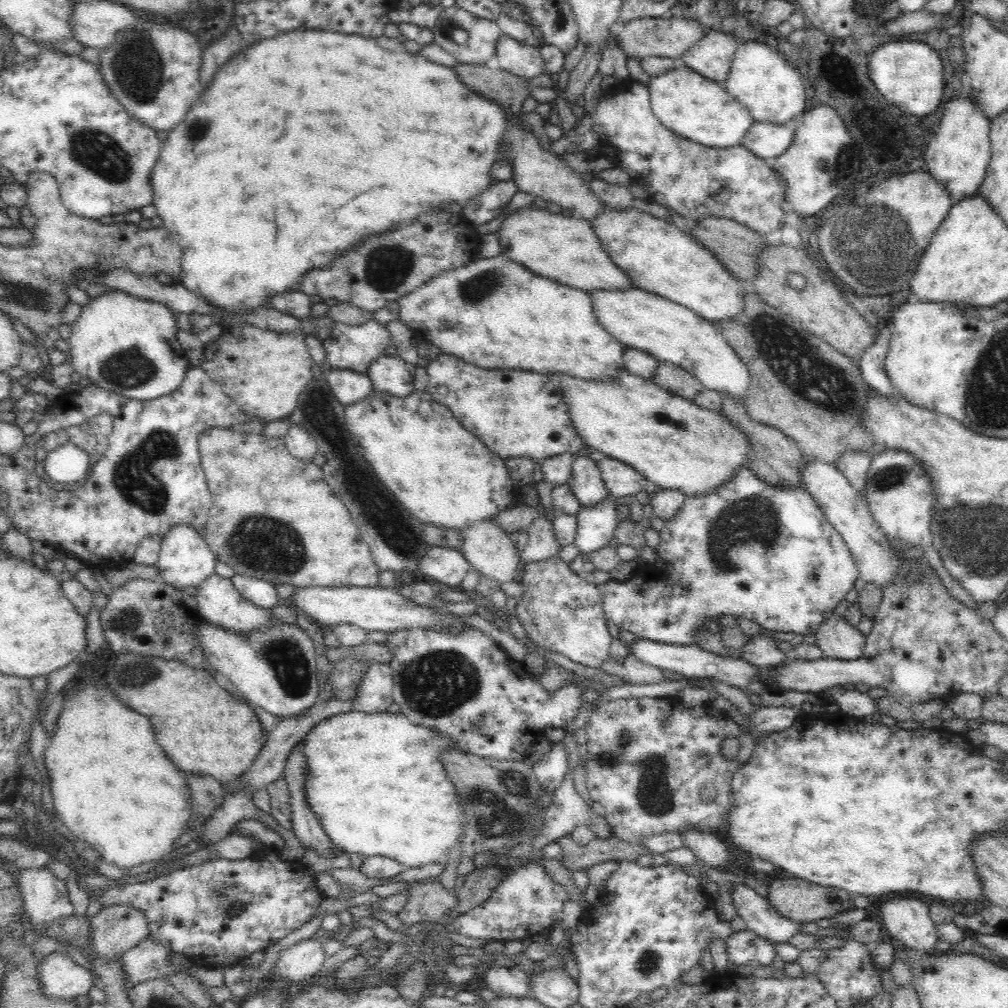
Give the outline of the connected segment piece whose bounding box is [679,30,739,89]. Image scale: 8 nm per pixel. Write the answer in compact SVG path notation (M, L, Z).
M708 30L708 34L679 61L726 89L728 73L738 45L737 40L729 34Z

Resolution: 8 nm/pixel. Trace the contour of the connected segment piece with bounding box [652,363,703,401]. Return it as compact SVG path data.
M660 363L652 380L660 388L691 401L703 389L696 377L672 364Z

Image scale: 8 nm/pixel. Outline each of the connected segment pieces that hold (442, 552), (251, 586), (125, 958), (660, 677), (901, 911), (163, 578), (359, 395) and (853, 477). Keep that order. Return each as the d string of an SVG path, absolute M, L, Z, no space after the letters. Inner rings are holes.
M431 546L420 562L420 572L436 581L436 585L461 589L463 579L472 569L458 549Z
M238 574L229 580L243 598L250 600L250 603L268 610L277 606L279 599L272 583Z
M151 932L133 949L127 950L121 958L126 992L142 981L170 978L178 974L180 971L176 966L168 965L169 952Z
M628 654L623 661L608 659L601 668L603 673L615 674L632 684L658 684L669 680L661 668L646 664Z
M890 896L880 906L880 918L878 918L881 929L886 938L894 938L904 948L916 951L918 955L931 955L937 953L936 944L940 941L937 934L936 924L929 915L929 903L922 902L918 898Z
M179 524L171 528L161 540L159 560L156 566L159 571L157 581L164 582L176 590L183 588L200 588L210 576L215 574L215 565L218 563L212 549L203 539L202 532L190 527L188 524Z
M325 369L328 387L338 402L347 407L359 400L369 397L373 391L373 384L367 374L350 370Z
M848 451L842 454L837 462L837 469L846 477L850 486L862 495L865 494L869 466L872 460L870 453Z

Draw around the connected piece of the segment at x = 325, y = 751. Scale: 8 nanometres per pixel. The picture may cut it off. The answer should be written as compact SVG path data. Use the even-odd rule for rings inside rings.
M388 711L378 712L378 714L346 712L329 716L327 719L315 724L314 728L306 736L305 755L308 770L305 778L306 800L309 800L312 810L317 815L325 834L331 839L331 842L346 853L355 853L364 858L373 856L388 857L406 865L406 868L418 868L426 864L442 862L451 853L454 846L462 843L463 826L465 825L465 808L456 792L454 783L447 775L444 763L441 761L446 753L451 753L454 749L456 749L455 744L445 734L434 732L427 726L410 722L401 713L391 714Z

